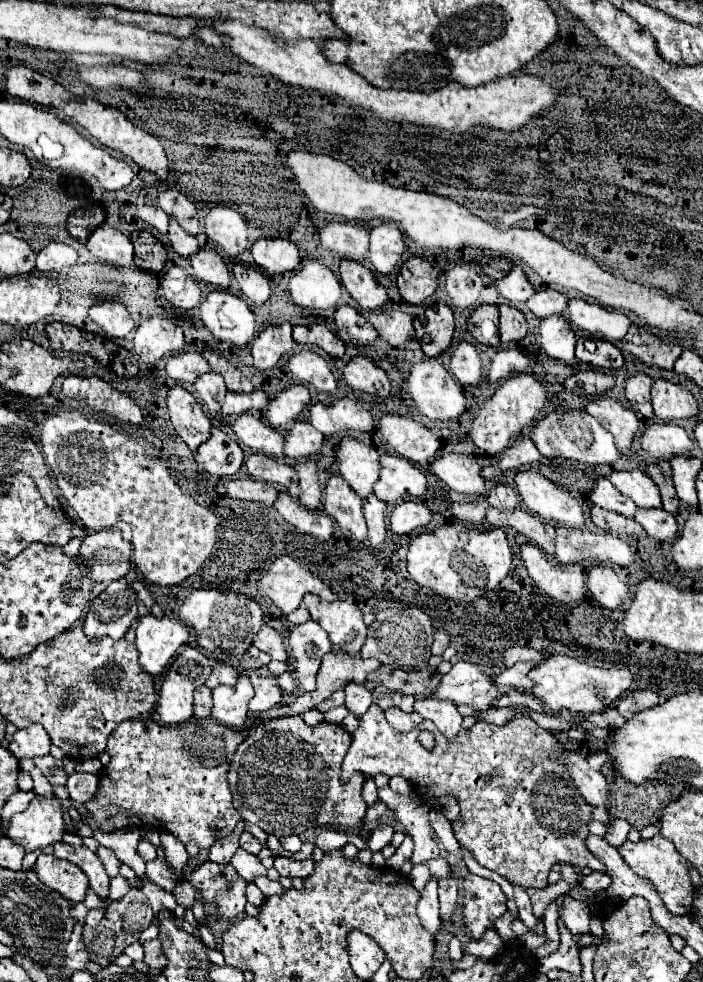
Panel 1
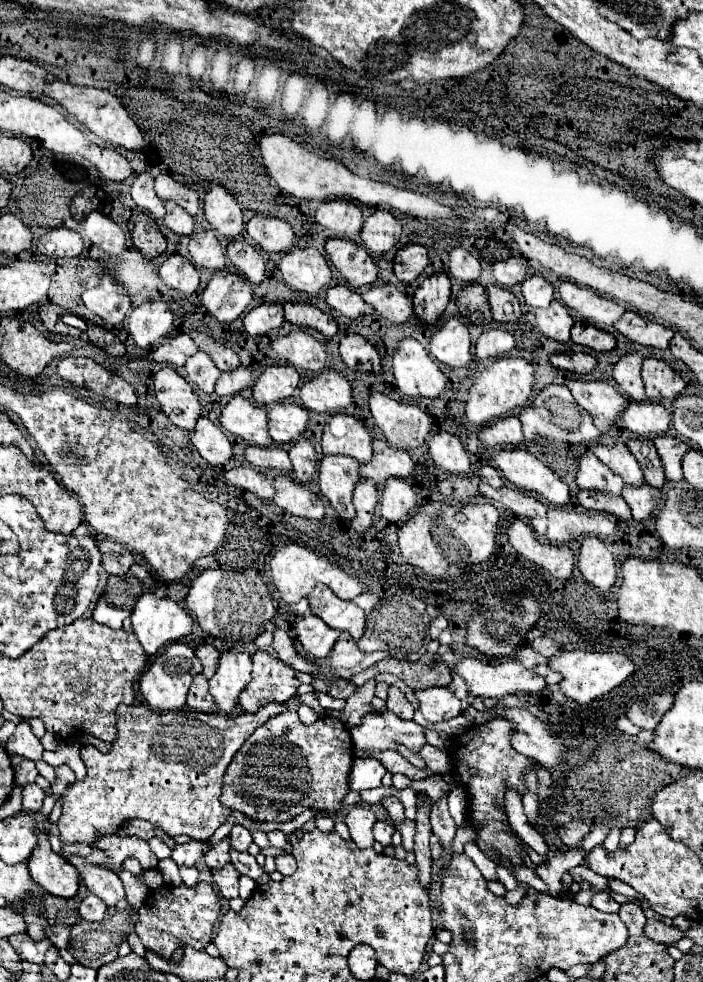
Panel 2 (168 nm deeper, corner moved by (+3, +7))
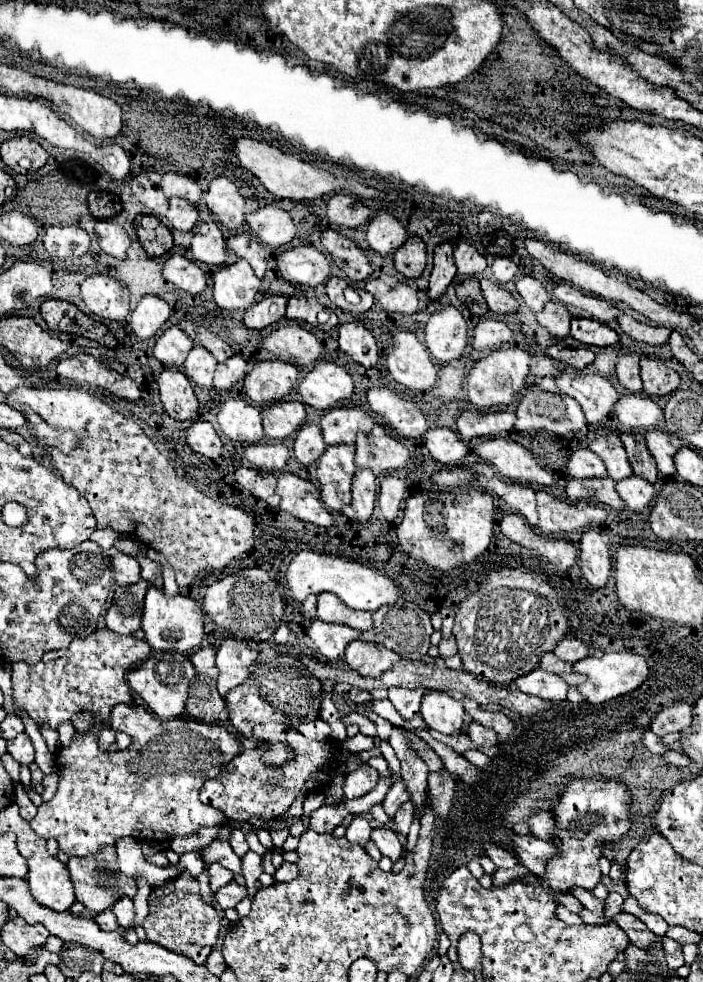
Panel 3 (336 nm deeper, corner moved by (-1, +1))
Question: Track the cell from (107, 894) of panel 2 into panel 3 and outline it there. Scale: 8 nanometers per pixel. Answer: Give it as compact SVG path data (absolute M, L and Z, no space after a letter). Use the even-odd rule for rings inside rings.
M121 898L119 902L115 902L113 912L121 928L135 928L135 908L131 898Z

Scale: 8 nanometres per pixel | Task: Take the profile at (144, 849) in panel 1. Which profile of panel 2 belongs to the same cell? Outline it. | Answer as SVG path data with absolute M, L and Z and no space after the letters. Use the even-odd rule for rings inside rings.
M103 836L93 842L93 848L101 848L111 858L113 866L121 866L121 862L129 856L137 858L145 870L157 866L157 856L149 850L149 844L137 836Z

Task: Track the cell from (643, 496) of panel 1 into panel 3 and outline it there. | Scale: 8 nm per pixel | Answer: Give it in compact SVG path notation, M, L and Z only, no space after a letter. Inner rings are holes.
M611 432L609 436L599 436L589 442L589 448L603 460L607 474L617 482L621 478L627 478L633 470L629 466L629 460L625 456L625 448L619 440L619 434Z

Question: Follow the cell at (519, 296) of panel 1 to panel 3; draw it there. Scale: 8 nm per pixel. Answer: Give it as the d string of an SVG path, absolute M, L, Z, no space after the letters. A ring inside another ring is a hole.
M495 258L493 266L491 266L491 272L493 272L493 276L497 278L497 282L507 284L507 282L511 282L511 280L517 278L519 268L517 268L509 258Z

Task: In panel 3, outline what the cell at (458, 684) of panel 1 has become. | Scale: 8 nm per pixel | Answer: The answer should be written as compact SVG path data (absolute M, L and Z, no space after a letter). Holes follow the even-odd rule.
M541 668L529 672L527 676L517 678L515 688L525 692L525 694L545 698L545 700L553 700L553 702L565 700L567 690L569 690L569 686L567 686L567 682L563 678L559 678L553 672L545 672Z

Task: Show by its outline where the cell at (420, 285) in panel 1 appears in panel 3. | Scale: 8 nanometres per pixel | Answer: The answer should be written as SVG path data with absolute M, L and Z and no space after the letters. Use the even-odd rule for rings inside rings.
M411 236L405 240L401 248L395 250L395 268L405 278L419 278L425 270L425 244L421 238Z

